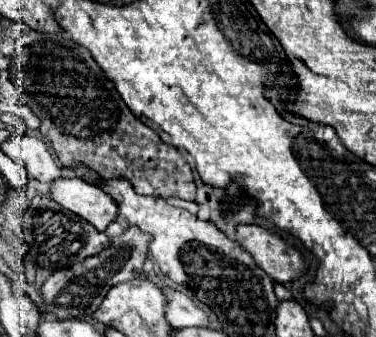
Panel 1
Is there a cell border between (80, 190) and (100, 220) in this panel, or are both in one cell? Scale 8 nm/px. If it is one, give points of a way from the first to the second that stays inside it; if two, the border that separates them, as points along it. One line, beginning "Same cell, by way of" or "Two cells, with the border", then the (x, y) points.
Same cell, by way of (89, 208)

